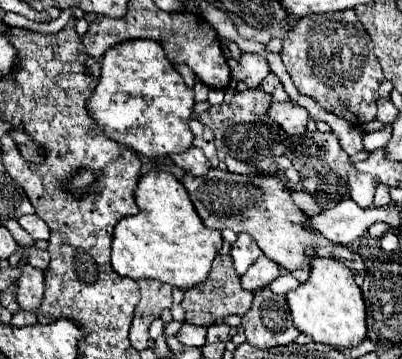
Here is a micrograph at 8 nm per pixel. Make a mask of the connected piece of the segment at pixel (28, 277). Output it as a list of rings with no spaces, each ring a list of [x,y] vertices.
[[[24,264],[24,274],[16,282],[16,299],[22,310],[34,312],[45,290],[44,271]]]

